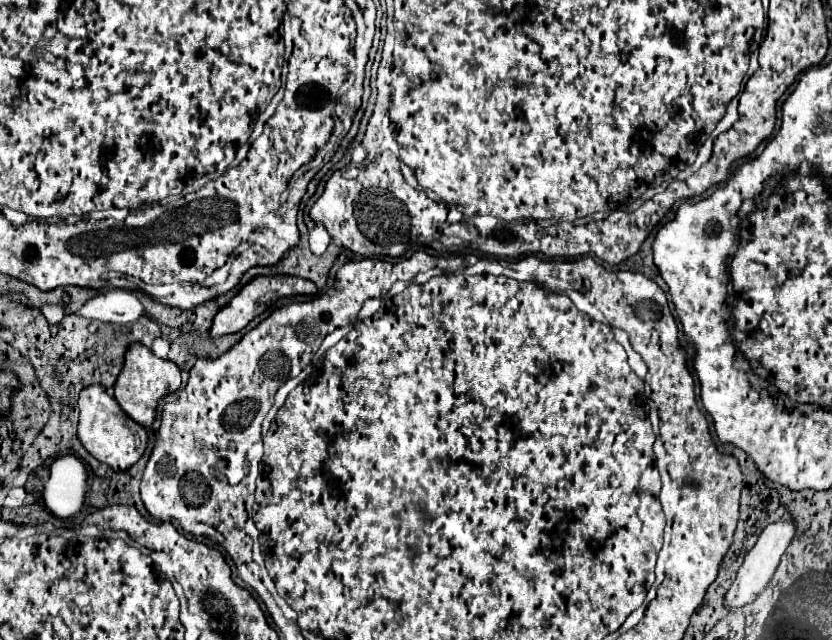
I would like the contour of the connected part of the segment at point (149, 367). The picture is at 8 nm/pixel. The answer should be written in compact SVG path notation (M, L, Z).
M134 344L126 352L124 368L120 372L120 378L114 384L114 398L132 420L136 420L140 426L144 424L144 428L150 428L156 418L156 408L160 398L176 392L178 388L180 388L180 368L170 360L156 358L152 350L148 350L146 346Z

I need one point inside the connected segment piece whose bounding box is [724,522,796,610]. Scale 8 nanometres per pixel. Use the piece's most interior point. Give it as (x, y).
(760, 563)

